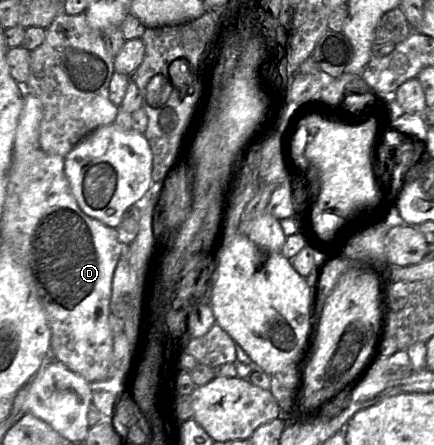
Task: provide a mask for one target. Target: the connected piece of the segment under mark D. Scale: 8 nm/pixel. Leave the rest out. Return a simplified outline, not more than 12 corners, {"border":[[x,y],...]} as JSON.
{"border":[[38,150],[17,195],[53,359],[110,376],[115,228]]}

